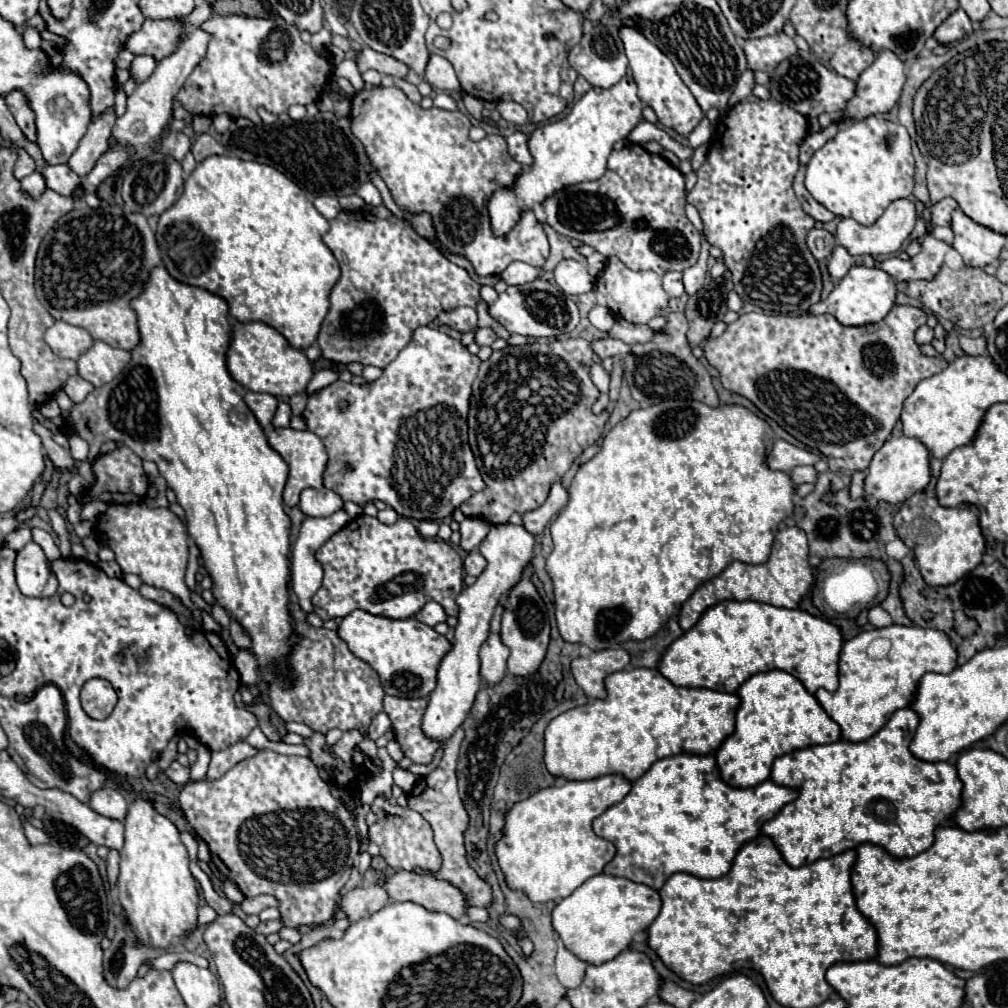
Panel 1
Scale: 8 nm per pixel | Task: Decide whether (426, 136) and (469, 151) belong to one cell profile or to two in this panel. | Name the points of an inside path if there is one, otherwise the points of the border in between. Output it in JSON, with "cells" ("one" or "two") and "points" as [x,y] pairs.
{"cells":"one","points":[[444,152]]}

